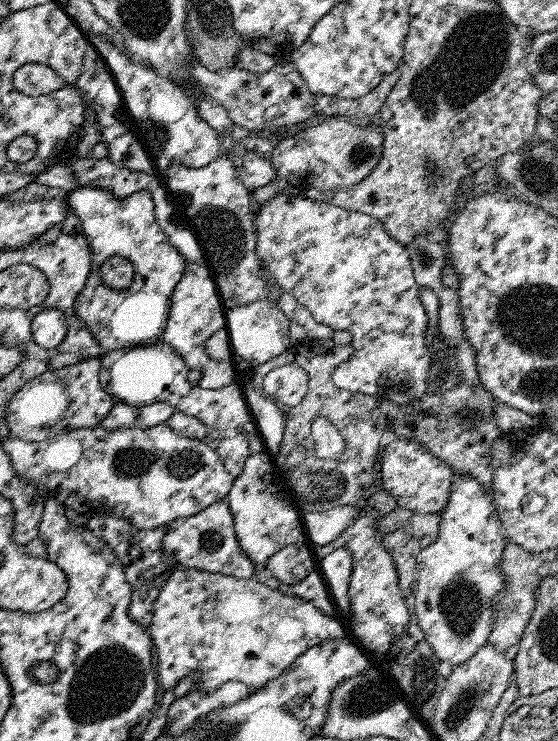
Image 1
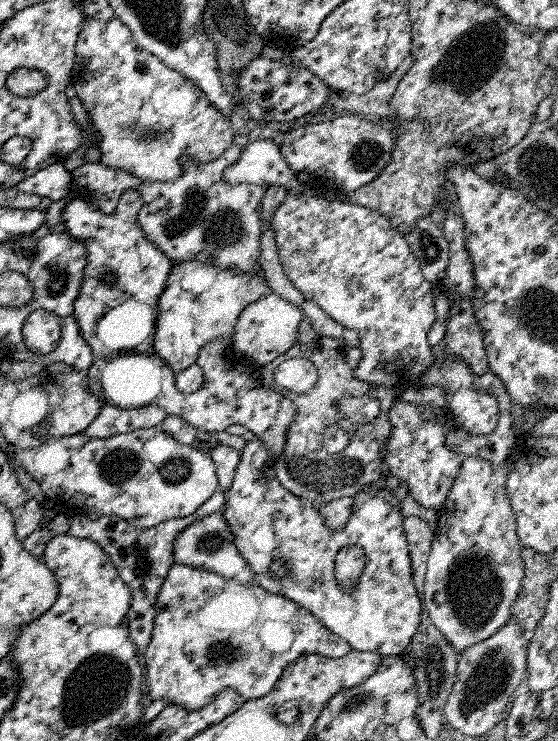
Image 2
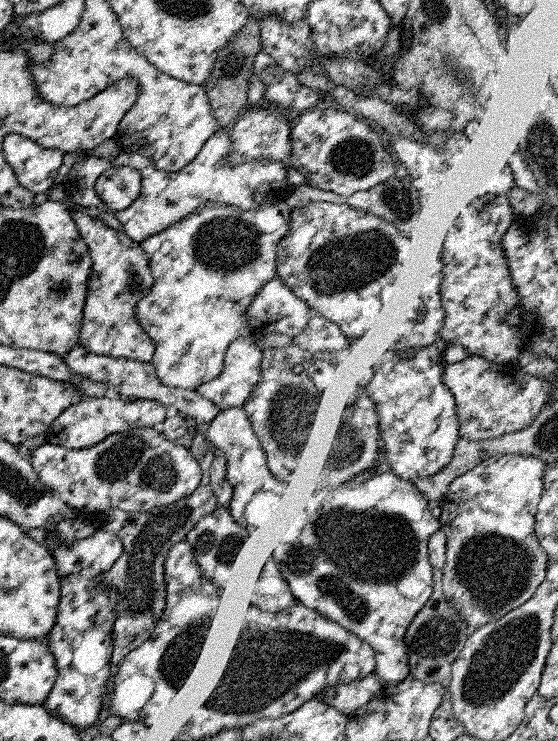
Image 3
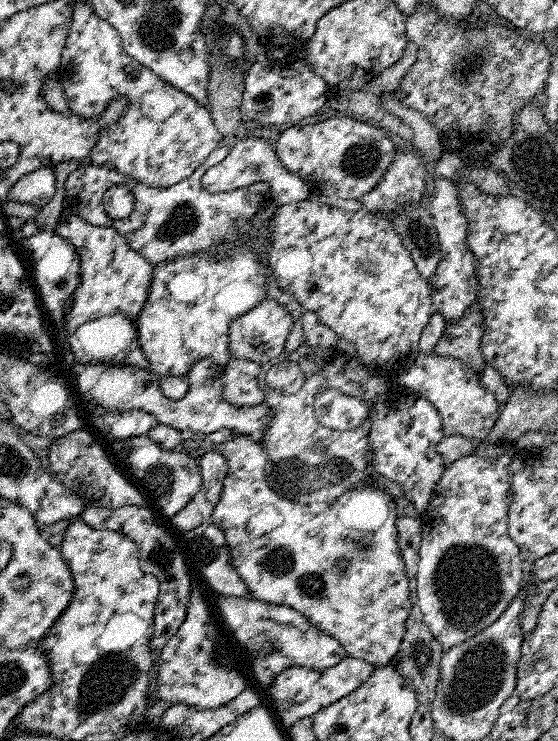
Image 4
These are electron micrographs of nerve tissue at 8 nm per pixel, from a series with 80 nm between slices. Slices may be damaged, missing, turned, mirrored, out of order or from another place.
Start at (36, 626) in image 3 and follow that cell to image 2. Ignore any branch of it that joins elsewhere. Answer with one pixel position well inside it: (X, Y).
(22, 589)

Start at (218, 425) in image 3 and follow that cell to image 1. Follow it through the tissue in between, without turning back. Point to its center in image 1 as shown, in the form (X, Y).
(269, 514)

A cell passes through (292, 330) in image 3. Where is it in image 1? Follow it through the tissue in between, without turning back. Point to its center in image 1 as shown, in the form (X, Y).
(257, 332)

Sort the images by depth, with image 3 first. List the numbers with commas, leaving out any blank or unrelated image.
3, 4, 2, 1

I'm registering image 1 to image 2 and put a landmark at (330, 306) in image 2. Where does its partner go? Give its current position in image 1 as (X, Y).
(320, 311)

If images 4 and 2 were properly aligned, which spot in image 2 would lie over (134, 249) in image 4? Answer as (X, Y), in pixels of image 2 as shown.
(149, 242)

